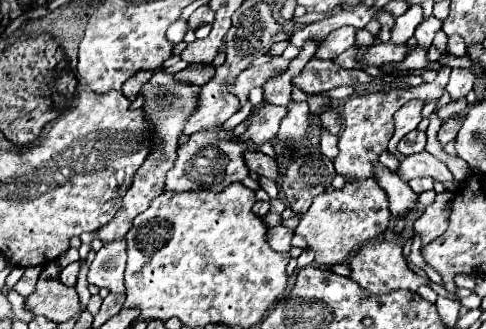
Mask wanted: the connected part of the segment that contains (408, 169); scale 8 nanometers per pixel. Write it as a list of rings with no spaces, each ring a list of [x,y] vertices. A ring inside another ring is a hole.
[[[421,152],[421,154],[411,154],[411,156],[407,156],[407,158],[399,164],[399,168],[395,170],[395,174],[397,174],[401,180],[405,180],[405,182],[409,182],[411,178],[419,178],[419,176],[431,176],[431,178],[443,182],[443,184],[445,184],[445,182],[459,184],[459,182],[453,178],[453,174],[449,172],[449,168],[445,166],[445,162],[437,160],[437,158],[431,156],[429,152]]]

